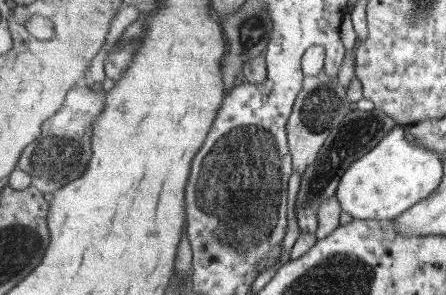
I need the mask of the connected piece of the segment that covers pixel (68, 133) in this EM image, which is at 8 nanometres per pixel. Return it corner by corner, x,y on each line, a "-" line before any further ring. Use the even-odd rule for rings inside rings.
79,83
69,92
62,108
43,123
41,137
23,152
17,165
17,168
23,168
27,174
31,174
32,186
37,186
44,193
53,194
85,174
94,154
93,122
105,110
105,96

